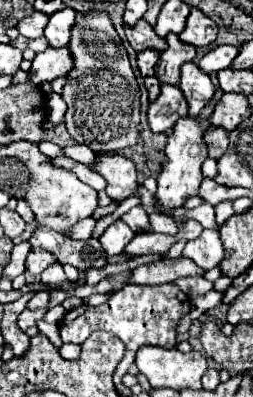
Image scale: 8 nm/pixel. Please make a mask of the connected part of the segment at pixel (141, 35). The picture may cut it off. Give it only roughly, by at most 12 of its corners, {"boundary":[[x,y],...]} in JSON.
{"boundary":[[144,18],[126,26],[126,38],[136,52],[154,48],[166,50],[166,40],[158,38]]}

